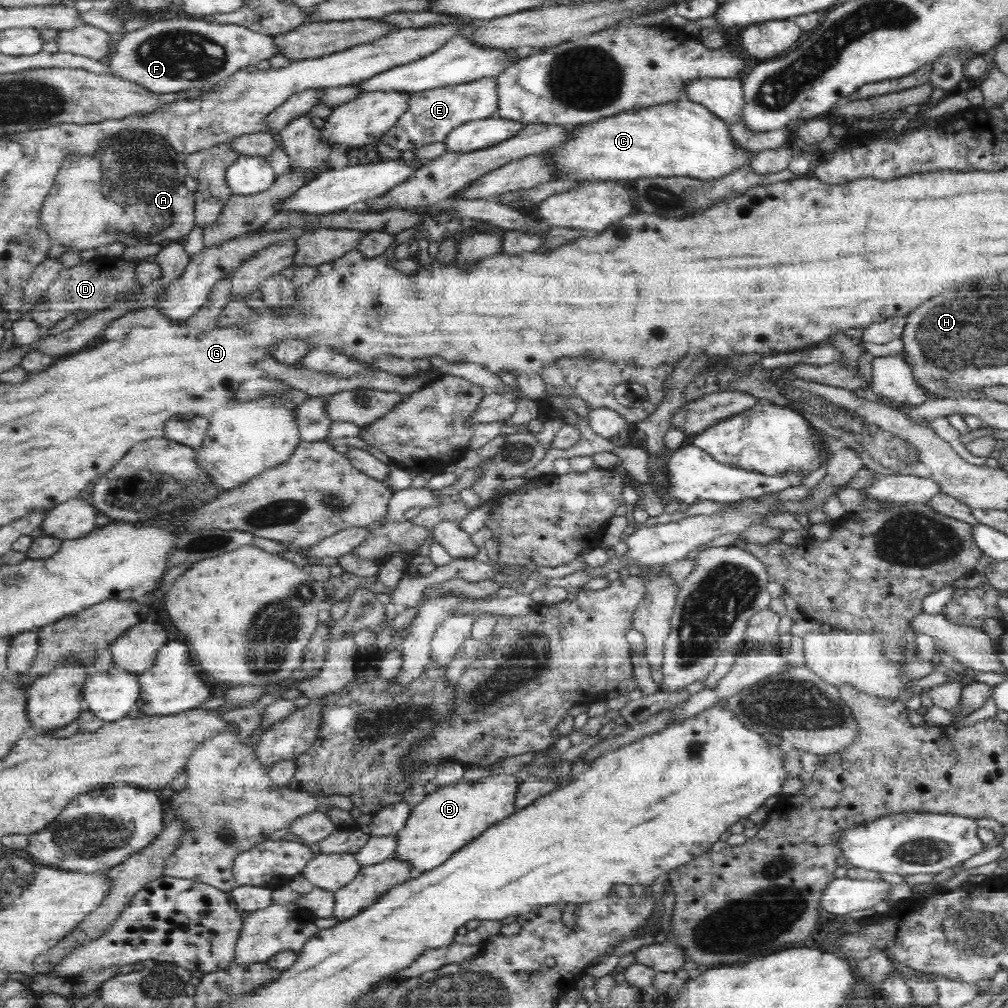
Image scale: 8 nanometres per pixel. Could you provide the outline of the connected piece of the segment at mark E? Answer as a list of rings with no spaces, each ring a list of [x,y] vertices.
[[[482,77],[472,82],[414,93],[407,100],[406,110],[399,116],[398,122],[385,132],[381,142],[390,145],[394,150],[415,152],[426,144],[444,142],[449,132],[457,126],[496,116],[497,88],[495,84],[495,78]]]

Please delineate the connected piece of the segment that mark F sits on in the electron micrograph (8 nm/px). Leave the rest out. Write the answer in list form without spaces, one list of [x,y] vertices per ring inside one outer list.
[[[177,16],[173,19],[160,19],[148,23],[143,28],[124,35],[112,48],[111,54],[104,60],[109,66],[110,74],[133,82],[155,94],[182,93],[215,87],[221,81],[228,80],[234,73],[242,71],[246,66],[254,66],[260,60],[268,60],[278,54],[273,44],[274,36],[252,32],[249,28],[236,24],[218,24],[212,19],[188,18]]]

